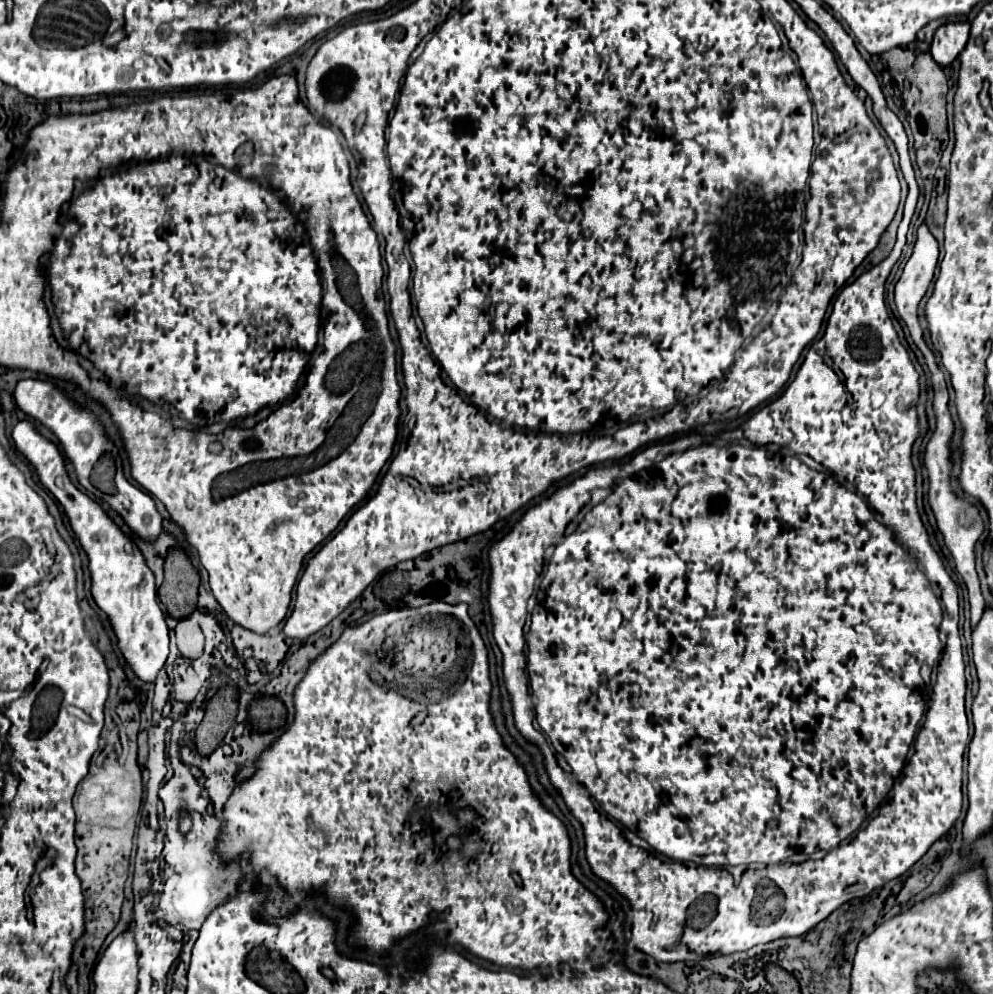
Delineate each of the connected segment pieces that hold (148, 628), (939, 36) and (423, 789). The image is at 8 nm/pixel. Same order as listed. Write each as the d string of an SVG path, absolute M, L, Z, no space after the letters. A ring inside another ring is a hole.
M20 421L12 431L12 439L14 439L16 449L34 465L42 485L50 489L50 493L64 507L70 527L88 555L88 569L92 577L92 587L90 587L92 597L96 605L108 615L108 621L112 623L112 629L118 637L118 649L122 651L126 663L130 665L130 669L136 673L140 681L152 683L168 657L168 625L166 625L166 613L156 595L154 575L146 567L140 549L132 543L132 539L128 539L114 525L114 521L102 511L102 507L96 501L84 495L70 481L64 469L62 453L52 441L42 437L32 427L32 423Z
M966 21L944 23L936 29L932 39L932 57L940 65L950 65L968 41L970 25Z
M432 601L426 604L426 609L430 611L446 613L446 617L458 617L458 621L462 621L462 625L470 629L470 651L474 653L474 667L466 669L466 677L460 681L458 689L450 693L450 697L442 697L442 701L414 701L374 681L374 655L380 649L378 645L386 637L386 631L390 629L390 625L398 625L398 613L394 611L404 611L404 609L420 609L420 607L391 609L383 614L375 615L360 627L347 626L342 637L308 667L304 679L294 691L296 717L294 717L292 727L284 731L282 737L258 757L256 761L258 771L254 773L254 777L238 785L224 807L224 813L222 813L224 827L220 833L218 851L222 853L224 861L234 861L242 853L250 851L252 867L270 869L270 873L274 873L280 879L280 883L288 889L288 892L304 896L304 893L309 892L310 887L324 887L329 901L348 907L356 915L358 923L354 927L350 943L362 947L368 953L376 953L376 955L388 953L394 947L396 939L416 929L422 929L426 921L434 919L434 913L438 914L441 909L441 913L444 911L444 914L448 913L447 943L462 943L476 957L492 961L500 967L532 971L536 967L548 967L552 963L580 961L582 955L586 955L586 951L598 941L598 931L602 929L608 915L602 903L588 889L584 889L570 873L570 839L568 839L566 827L550 811L546 811L546 807L538 801L538 797L530 789L524 769L518 765L514 755L500 741L500 735L490 719L492 685L490 685L490 675L488 675L488 653L474 621L466 613L466 607L450 605L444 601Z

